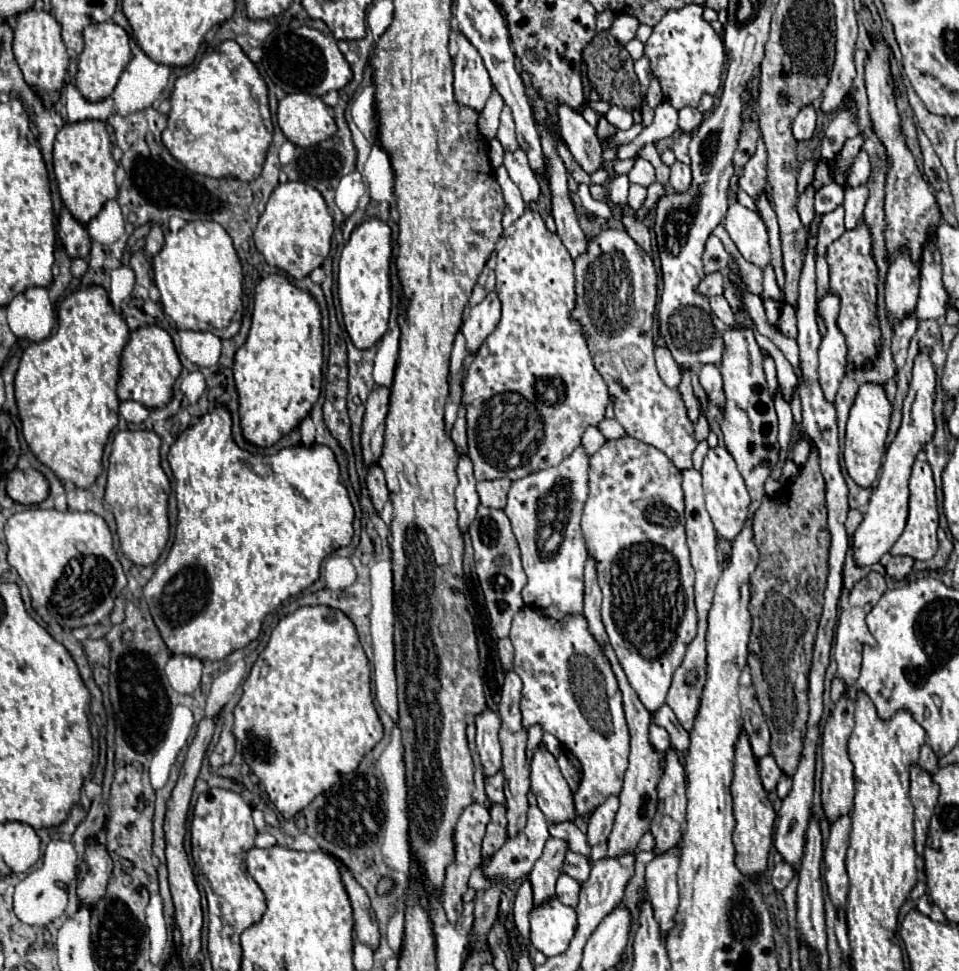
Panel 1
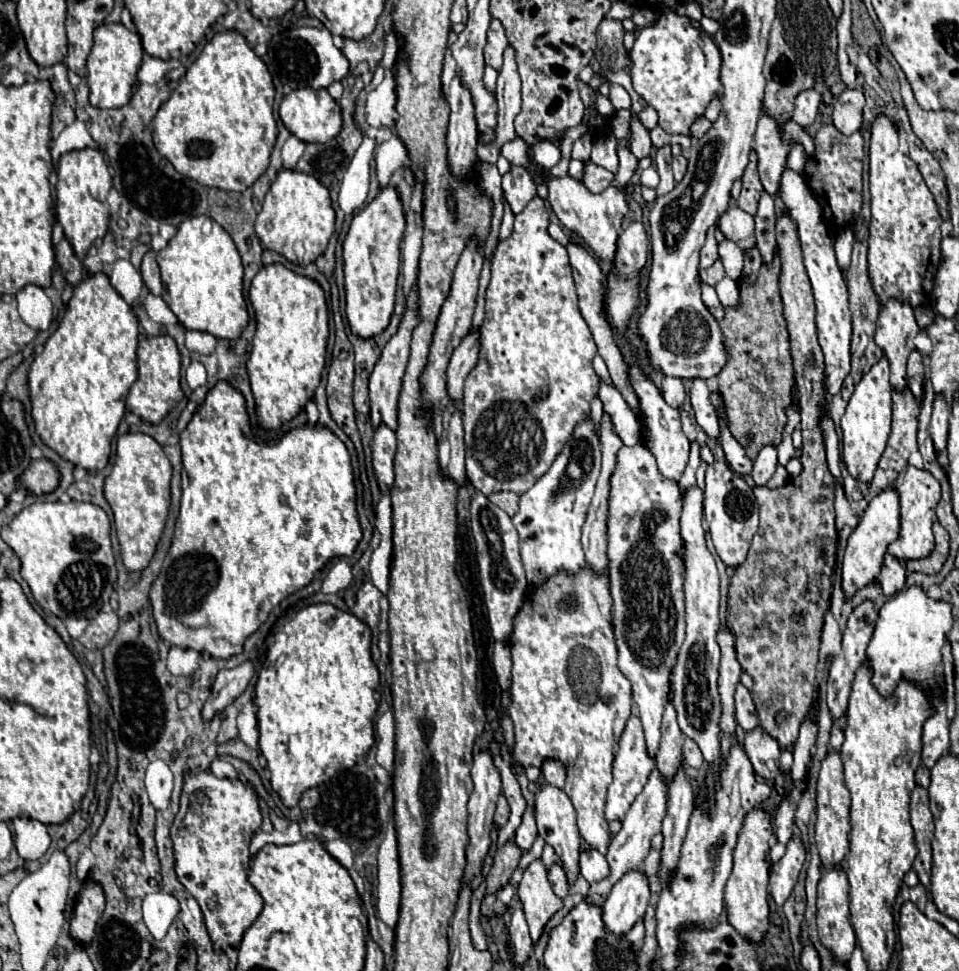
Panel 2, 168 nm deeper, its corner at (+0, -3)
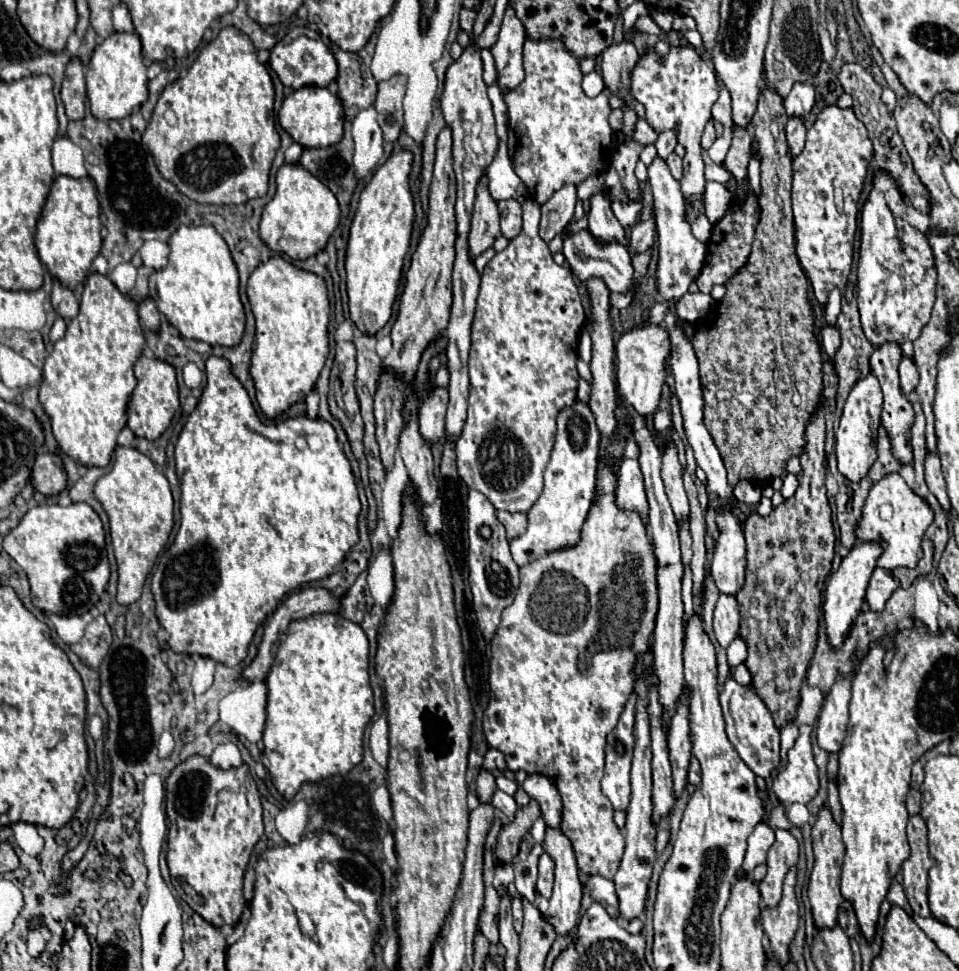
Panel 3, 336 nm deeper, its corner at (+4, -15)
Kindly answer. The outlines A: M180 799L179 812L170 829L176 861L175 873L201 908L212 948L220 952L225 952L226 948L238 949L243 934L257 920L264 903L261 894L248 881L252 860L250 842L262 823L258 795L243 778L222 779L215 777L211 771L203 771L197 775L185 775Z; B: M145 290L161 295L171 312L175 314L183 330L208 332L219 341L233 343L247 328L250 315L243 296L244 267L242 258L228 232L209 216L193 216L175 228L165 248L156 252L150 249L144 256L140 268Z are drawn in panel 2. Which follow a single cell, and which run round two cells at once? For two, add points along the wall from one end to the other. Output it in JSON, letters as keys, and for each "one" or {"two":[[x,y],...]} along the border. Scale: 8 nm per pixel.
{"A":"one","B":{"two":[[156,253],[155,261],[158,266],[161,282],[160,294]]}}

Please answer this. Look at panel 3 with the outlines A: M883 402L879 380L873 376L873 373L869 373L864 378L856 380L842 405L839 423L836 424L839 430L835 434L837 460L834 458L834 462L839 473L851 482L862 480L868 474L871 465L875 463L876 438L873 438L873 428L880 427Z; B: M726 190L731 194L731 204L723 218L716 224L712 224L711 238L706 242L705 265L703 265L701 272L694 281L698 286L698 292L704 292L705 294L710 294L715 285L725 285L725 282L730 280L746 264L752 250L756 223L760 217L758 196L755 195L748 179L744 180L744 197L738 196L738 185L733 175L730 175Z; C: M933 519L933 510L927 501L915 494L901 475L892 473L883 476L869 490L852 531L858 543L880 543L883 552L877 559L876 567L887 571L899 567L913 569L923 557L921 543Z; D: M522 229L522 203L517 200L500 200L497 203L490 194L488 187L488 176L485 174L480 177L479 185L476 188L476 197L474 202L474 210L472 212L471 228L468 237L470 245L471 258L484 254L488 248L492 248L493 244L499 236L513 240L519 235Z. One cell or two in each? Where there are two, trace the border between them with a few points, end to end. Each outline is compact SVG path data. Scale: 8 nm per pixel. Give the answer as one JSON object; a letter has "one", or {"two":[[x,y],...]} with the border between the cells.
{"A":"one","B":"one","C":"one","D":{"two":[[498,203],[497,209],[501,235]]}}

